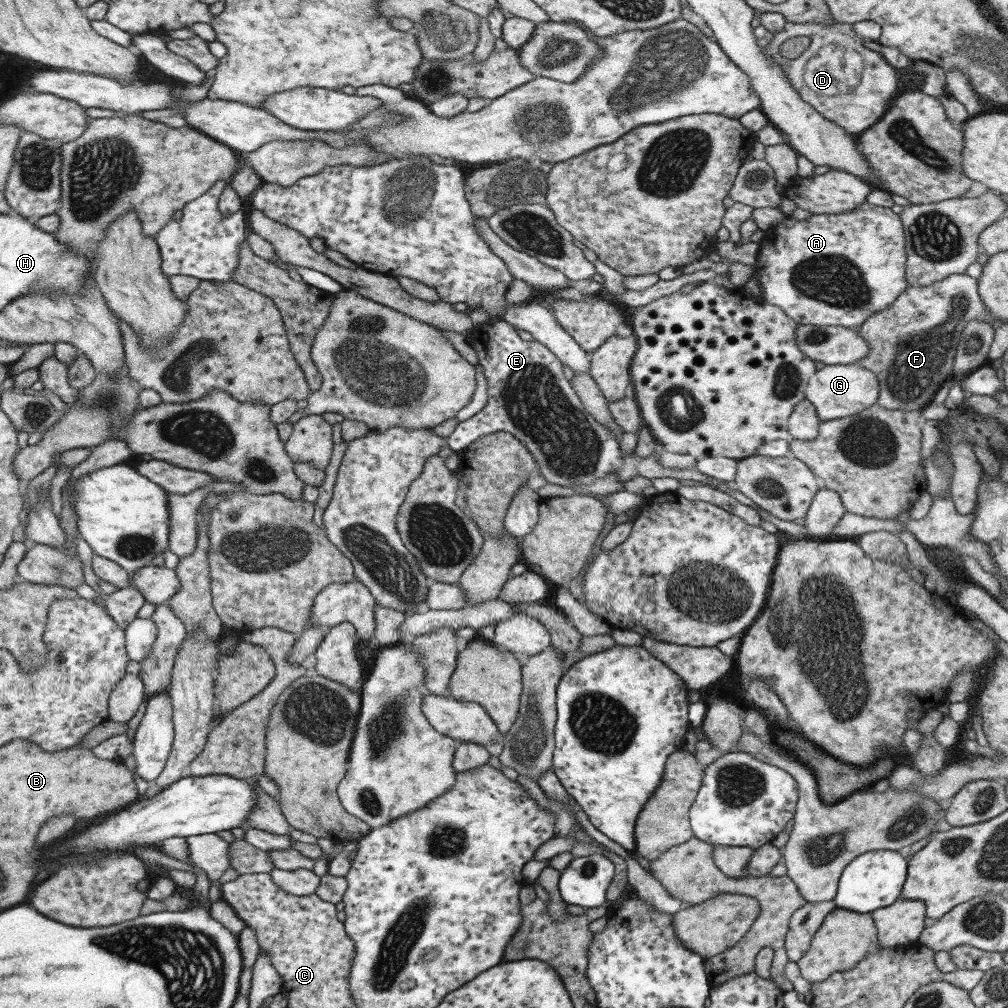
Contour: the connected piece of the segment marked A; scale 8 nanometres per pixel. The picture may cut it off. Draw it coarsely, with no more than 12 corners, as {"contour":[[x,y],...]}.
{"contour":[[899,215],[785,216],[760,240],[761,299],[856,329],[907,288]]}

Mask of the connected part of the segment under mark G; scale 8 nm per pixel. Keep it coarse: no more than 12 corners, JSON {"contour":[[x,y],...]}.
{"contour":[[856,363],[824,365],[804,398],[820,421],[876,402],[875,375]]}

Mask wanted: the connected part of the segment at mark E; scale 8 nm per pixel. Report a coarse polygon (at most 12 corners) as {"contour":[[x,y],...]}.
{"contour":[[489,318],[466,337],[485,405],[448,434],[461,452],[512,434],[549,484],[615,473],[720,483],[621,454],[560,360]]}

